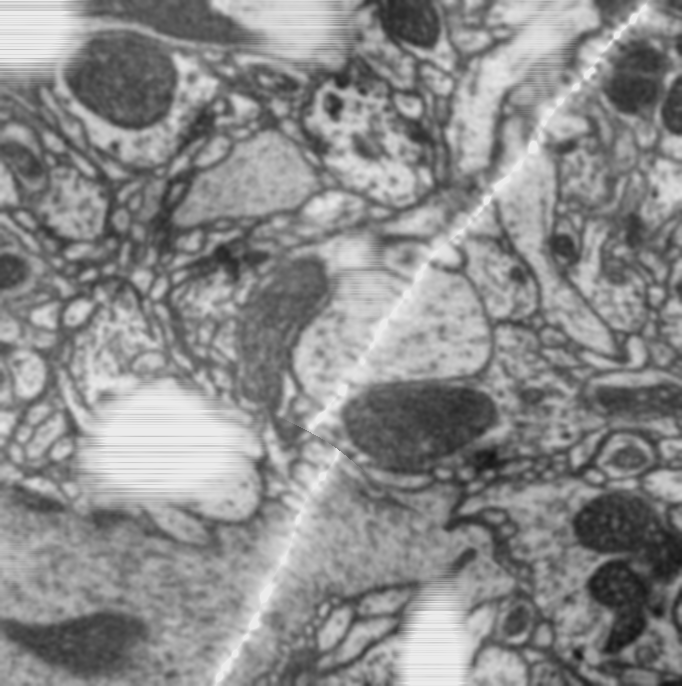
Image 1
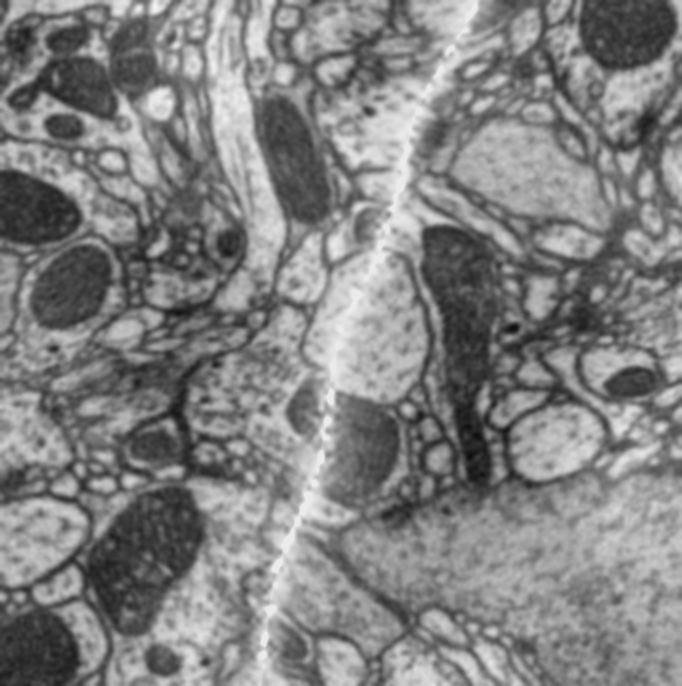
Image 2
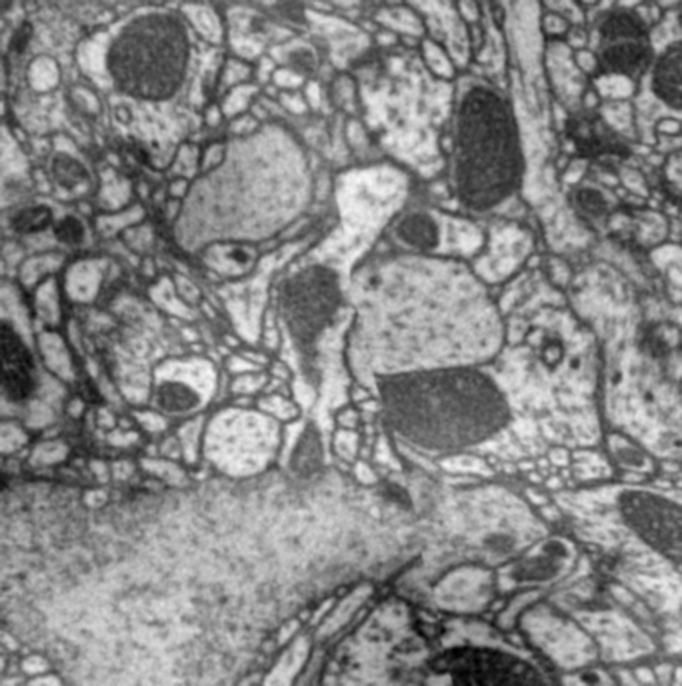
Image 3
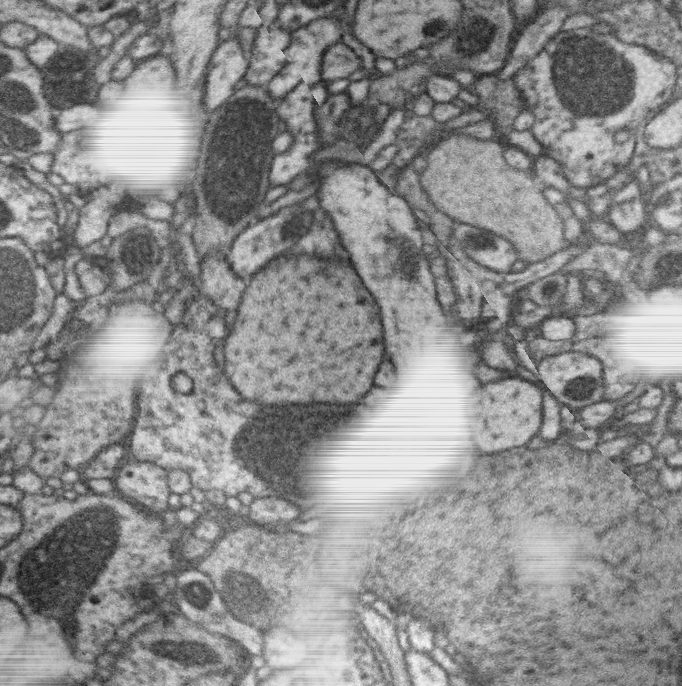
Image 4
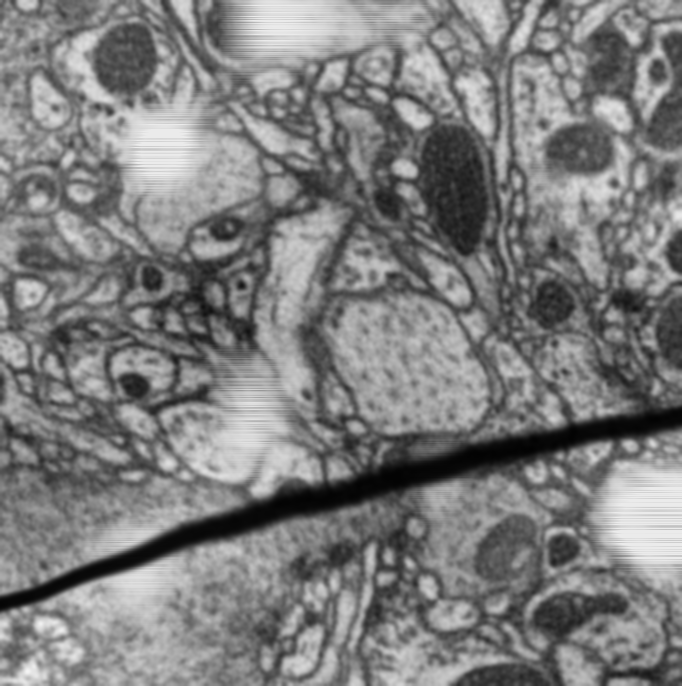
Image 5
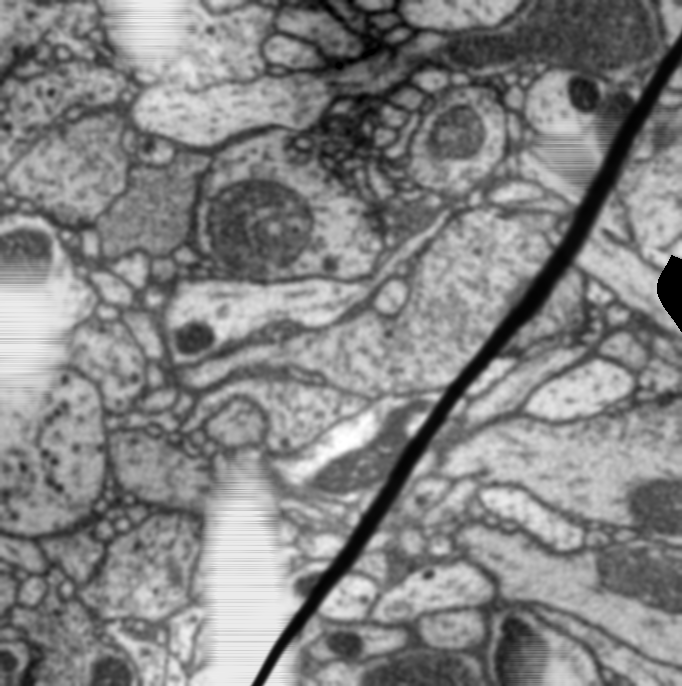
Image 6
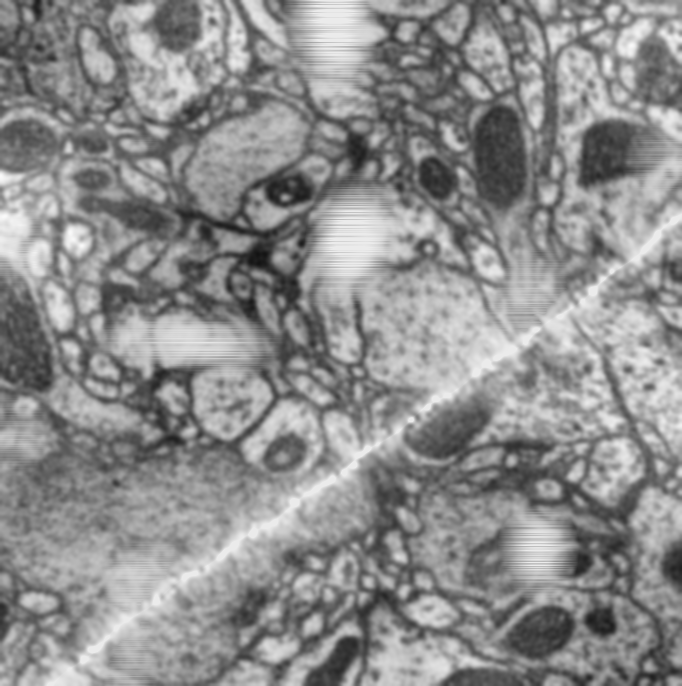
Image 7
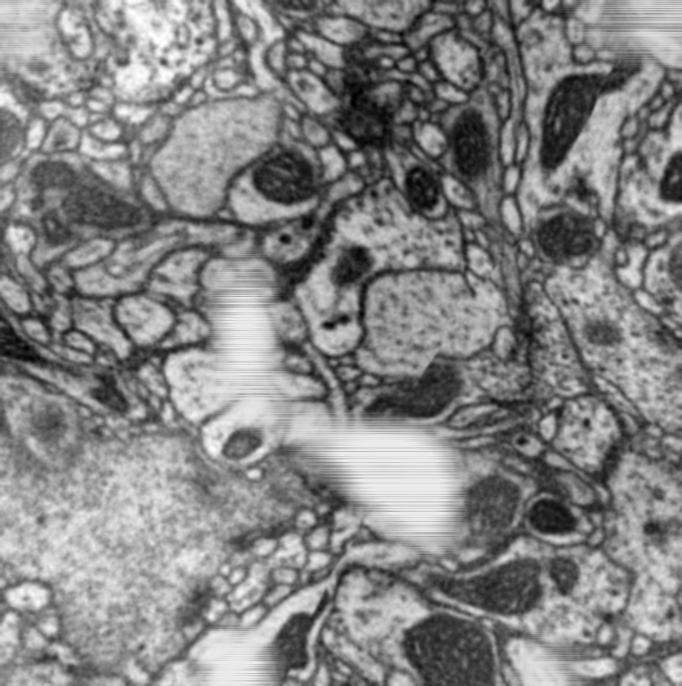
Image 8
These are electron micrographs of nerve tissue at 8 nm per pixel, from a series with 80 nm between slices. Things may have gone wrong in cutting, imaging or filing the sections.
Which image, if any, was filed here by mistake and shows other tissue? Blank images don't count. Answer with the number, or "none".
6

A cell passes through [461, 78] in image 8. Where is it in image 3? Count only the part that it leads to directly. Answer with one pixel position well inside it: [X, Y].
[439, 8]

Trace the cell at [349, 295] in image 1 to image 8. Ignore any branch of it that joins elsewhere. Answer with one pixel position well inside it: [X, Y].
[433, 326]

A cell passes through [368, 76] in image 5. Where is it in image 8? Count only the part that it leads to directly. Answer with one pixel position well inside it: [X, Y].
[429, 25]

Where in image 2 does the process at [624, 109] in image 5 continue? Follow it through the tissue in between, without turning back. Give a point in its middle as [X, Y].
[159, 104]

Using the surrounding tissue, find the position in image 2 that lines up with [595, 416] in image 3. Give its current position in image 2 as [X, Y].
[193, 407]

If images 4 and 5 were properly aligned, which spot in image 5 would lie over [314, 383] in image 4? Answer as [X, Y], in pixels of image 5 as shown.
[415, 408]

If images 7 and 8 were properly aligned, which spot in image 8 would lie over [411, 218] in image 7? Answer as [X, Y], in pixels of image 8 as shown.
[405, 223]

